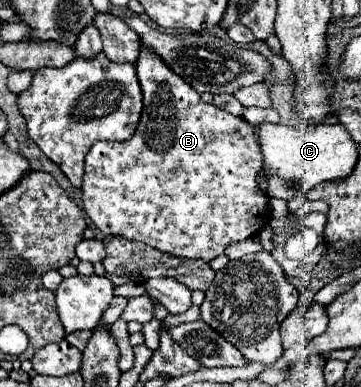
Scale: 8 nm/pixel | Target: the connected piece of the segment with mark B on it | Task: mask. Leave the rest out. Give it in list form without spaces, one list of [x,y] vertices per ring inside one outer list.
[[[141,49],[137,77],[143,93],[143,113],[137,131],[129,141],[99,141],[89,149],[81,185],[83,211],[103,235],[121,235],[181,259],[203,259],[211,263],[231,243],[259,235],[271,221],[269,197],[257,183],[259,171],[263,169],[259,141],[243,117],[203,103],[199,93],[149,49]]]

